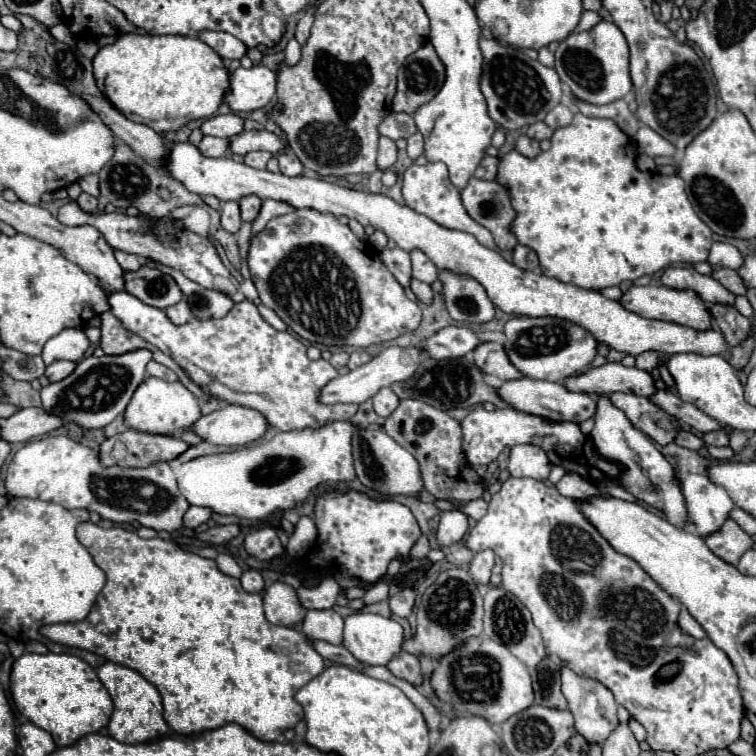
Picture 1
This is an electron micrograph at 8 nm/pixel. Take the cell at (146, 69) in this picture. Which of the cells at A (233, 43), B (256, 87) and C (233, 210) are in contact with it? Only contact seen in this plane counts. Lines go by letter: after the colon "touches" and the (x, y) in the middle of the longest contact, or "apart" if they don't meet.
A: touches (210, 47)
B: touches (228, 88)
C: apart

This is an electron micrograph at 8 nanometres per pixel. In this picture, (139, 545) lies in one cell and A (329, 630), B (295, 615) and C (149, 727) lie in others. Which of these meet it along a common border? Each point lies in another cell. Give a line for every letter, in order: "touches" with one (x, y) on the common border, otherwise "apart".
A: touches (304, 634)
B: touches (267, 618)
C: touches (152, 684)

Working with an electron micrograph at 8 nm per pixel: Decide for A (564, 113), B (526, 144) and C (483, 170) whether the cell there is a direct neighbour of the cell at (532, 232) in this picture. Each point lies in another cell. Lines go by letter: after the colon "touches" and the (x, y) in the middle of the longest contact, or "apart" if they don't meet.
A: touches (568, 123)
B: touches (525, 155)
C: touches (497, 168)

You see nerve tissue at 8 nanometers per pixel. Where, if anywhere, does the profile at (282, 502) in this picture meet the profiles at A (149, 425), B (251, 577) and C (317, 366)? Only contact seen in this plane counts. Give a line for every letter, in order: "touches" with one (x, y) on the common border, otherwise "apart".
A: apart
B: apart
C: touches (324, 425)

